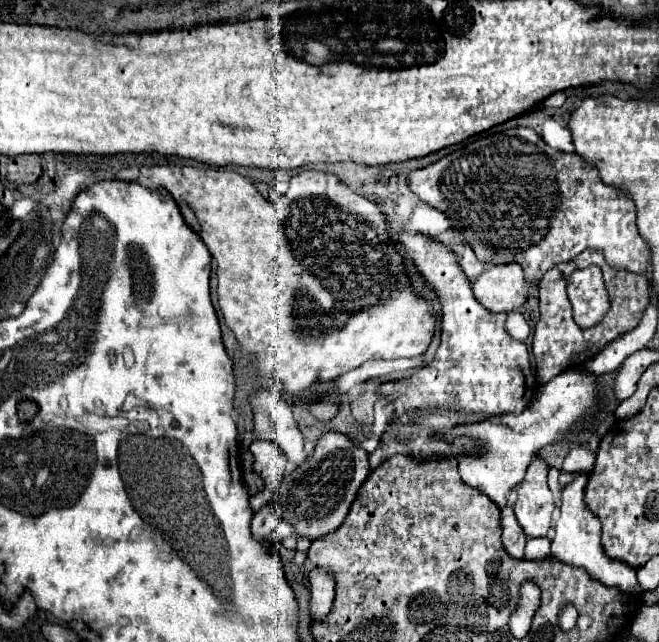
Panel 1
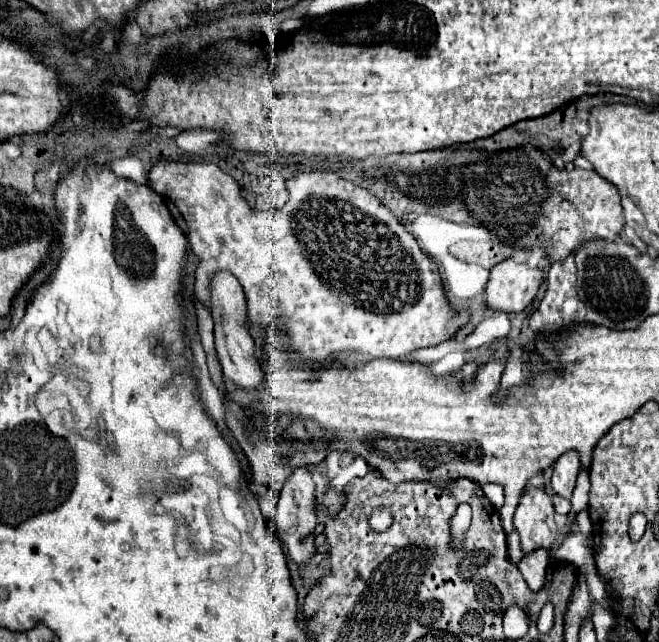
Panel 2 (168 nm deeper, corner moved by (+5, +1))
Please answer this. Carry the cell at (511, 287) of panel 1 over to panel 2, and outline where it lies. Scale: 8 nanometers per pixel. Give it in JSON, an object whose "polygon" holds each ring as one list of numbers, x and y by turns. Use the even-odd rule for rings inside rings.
{"polygon":[[505,259,489,273,485,287,487,305,505,313,523,311,535,299,541,281,543,271,531,269,527,263,519,263,515,259]]}

